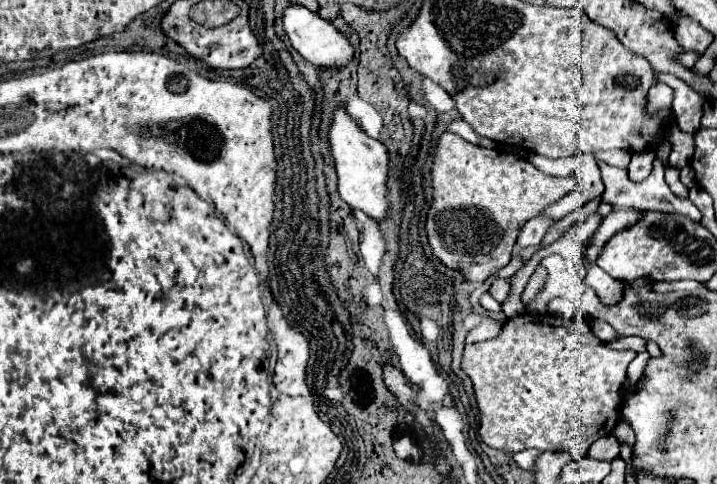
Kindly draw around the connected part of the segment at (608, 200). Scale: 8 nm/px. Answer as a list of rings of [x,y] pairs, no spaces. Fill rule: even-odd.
[[[655,156],[655,162],[653,162],[653,172],[651,172],[651,176],[649,176],[647,180],[643,180],[643,182],[631,182],[631,180],[627,178],[627,170],[621,170],[621,168],[617,167],[613,168],[613,166],[608,166],[601,161],[597,161],[597,163],[601,170],[603,183],[607,181],[607,184],[605,184],[607,188],[605,188],[605,194],[603,194],[603,200],[601,200],[603,204],[611,204],[613,208],[661,210],[661,212],[673,212],[673,214],[687,216],[687,218],[691,218],[691,220],[695,220],[695,222],[701,220],[701,212],[691,204],[691,200],[681,200],[681,198],[677,198],[677,196],[669,190],[667,182],[665,182],[665,178],[663,178],[665,166],[663,166],[663,162],[661,162],[657,156]]]

